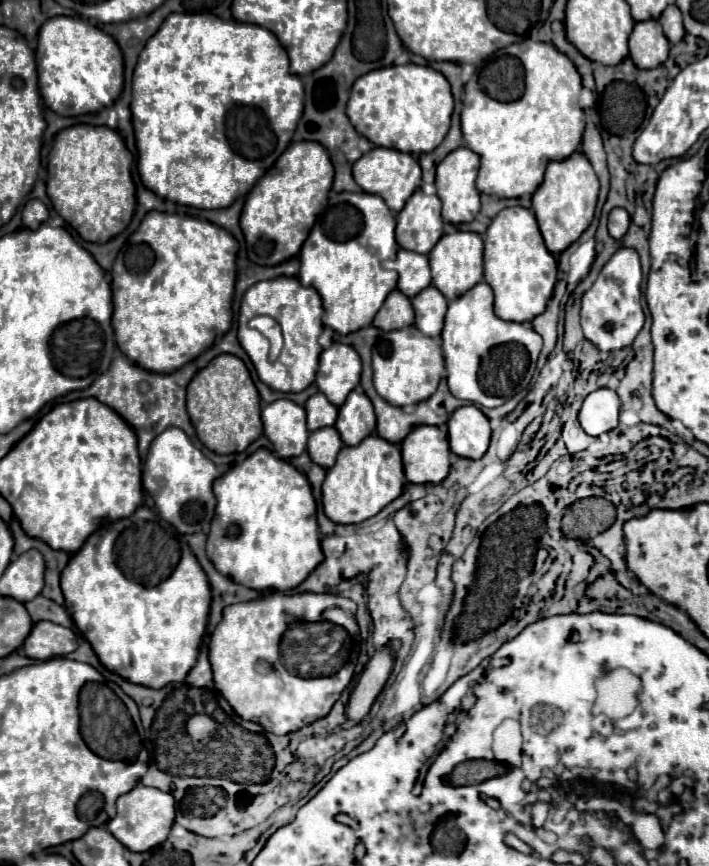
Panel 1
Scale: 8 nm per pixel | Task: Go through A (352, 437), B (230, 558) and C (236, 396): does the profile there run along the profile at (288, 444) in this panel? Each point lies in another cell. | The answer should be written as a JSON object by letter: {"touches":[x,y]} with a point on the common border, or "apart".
{"A":"apart","B":{"touches":[279,456]},"C":{"touches":[261,420]}}

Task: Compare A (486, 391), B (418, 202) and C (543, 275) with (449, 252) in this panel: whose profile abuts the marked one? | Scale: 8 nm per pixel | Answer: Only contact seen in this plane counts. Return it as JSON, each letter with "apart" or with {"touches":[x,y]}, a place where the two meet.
{"A":{"touches":[465,292]},"B":{"touches":[436,243]},"C":{"touches":[482,258]}}

